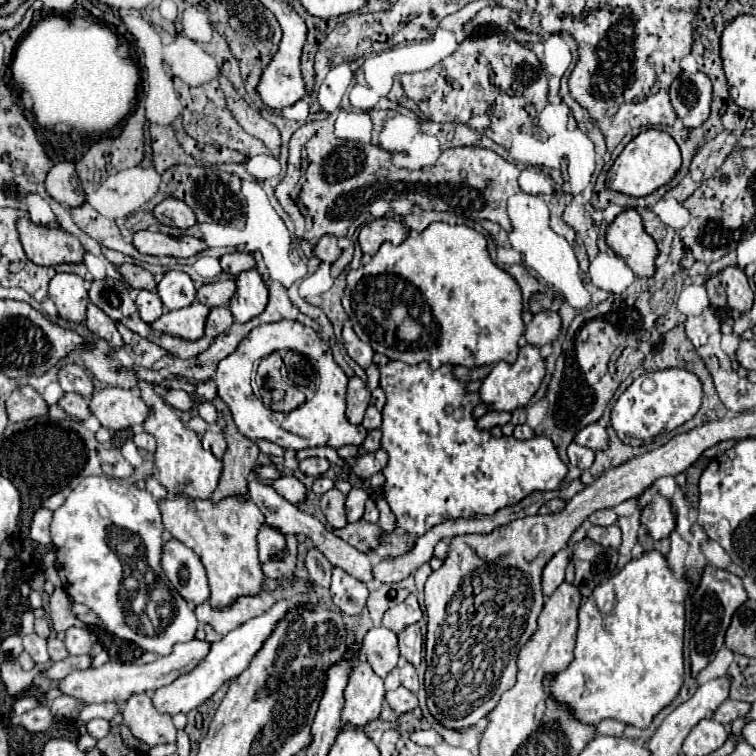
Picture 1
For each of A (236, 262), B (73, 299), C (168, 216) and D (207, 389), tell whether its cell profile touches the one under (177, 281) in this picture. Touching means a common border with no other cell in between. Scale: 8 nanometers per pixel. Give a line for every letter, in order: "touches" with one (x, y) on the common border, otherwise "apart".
A: apart
B: apart
C: apart
D: apart

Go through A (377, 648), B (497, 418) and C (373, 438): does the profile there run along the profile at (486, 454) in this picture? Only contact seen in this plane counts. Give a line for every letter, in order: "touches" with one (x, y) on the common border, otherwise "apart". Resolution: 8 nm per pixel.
A: apart
B: touches (480, 429)
C: touches (381, 437)

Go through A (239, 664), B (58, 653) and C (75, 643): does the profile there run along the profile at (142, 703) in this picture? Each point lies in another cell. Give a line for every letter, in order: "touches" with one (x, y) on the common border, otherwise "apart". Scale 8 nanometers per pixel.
A: touches (155, 707)
B: apart
C: apart

